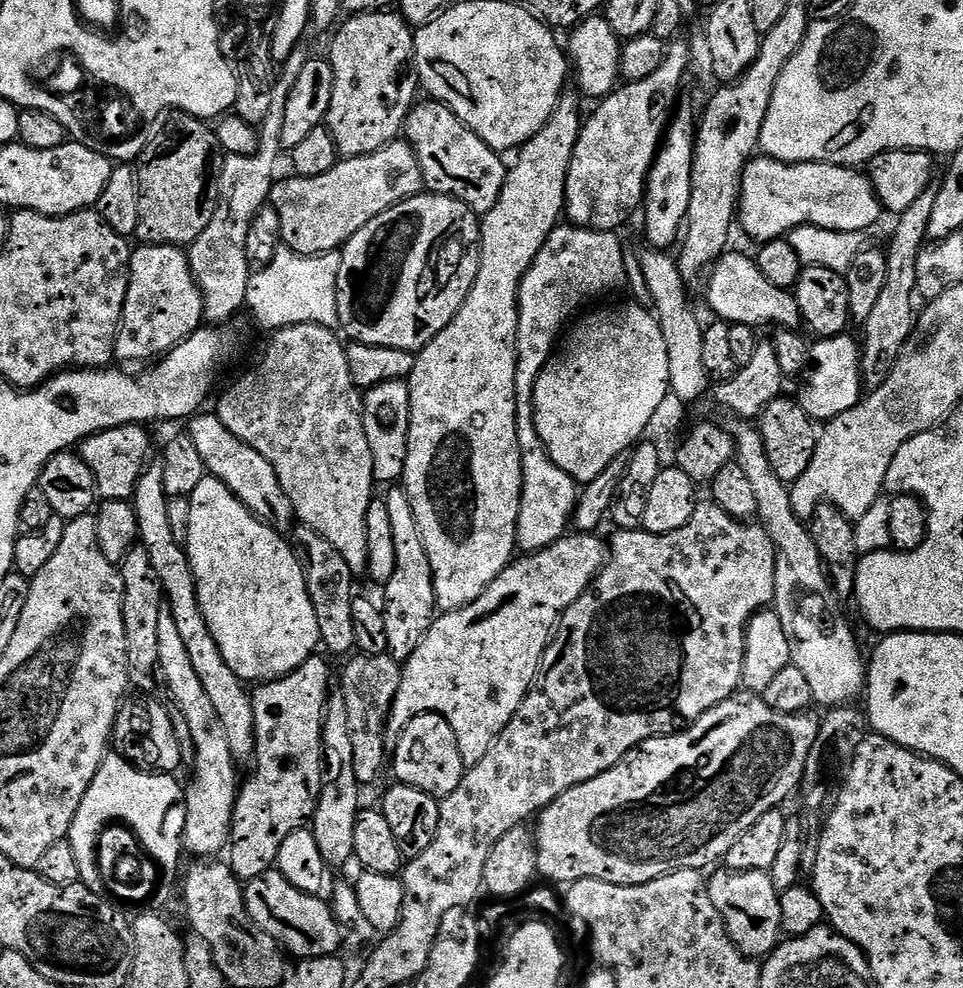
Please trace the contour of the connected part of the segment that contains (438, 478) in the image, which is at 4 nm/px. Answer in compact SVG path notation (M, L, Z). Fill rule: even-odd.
M565 91L561 95L555 110L552 111L550 118L542 126L542 130L538 130L538 134L534 134L534 138L530 138L522 145L518 152L520 157L517 158L516 165L511 165L508 168L508 177L502 186L502 194L498 198L494 210L487 212L480 220L480 269L478 270L478 278L474 278L474 286L470 290L466 302L462 302L456 317L428 345L420 349L414 362L414 370L406 381L410 390L410 434L408 435L408 453L404 463L402 487L408 494L408 501L414 510L414 518L418 522L418 530L422 534L422 542L426 546L426 554L430 558L436 607L441 613L453 612L459 608L470 606L470 602L478 599L495 582L498 574L502 574L502 570L508 568L518 548L516 523L518 522L520 495L522 494L522 454L520 453L518 430L516 429L516 335L518 334L518 318L520 317L520 283L524 281L524 276L530 270L534 258L544 249L546 238L561 223L562 213L565 211L564 191L566 190L568 167L572 161L574 146L578 146L582 127L581 97L575 91L572 91L573 93L571 91Z

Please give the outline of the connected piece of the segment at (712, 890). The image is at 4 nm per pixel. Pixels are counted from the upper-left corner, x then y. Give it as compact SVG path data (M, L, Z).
M719 871L707 877L708 893L710 902L714 902L724 920L728 937L744 956L766 958L782 940L780 892L776 890L771 875L766 872Z

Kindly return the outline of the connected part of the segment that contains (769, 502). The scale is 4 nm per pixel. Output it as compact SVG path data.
M736 422L736 425L731 425L732 440L736 444L734 462L742 466L751 483L758 501L756 516L776 547L774 610L778 618L782 618L782 630L786 630L786 639L790 641L791 667L802 670L817 705L825 704L823 707L828 710L851 705L866 692L866 656L860 653L860 644L840 609L841 601L830 587L824 559L809 525L794 514L789 485L774 474L774 466L770 466L770 458L766 458L766 446L760 437L759 427L752 425L751 428L748 424L751 423Z

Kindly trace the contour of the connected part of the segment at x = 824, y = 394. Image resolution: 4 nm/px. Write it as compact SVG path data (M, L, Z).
M844 333L838 336L823 337L815 341L811 347L810 369L806 376L808 383L806 383L801 392L798 393L798 399L808 416L817 422L827 422L836 416L840 416L842 413L845 413L846 410L850 410L854 405L859 404L862 399L864 390L860 360L862 348L859 341L857 339L855 341L851 336L849 333Z

